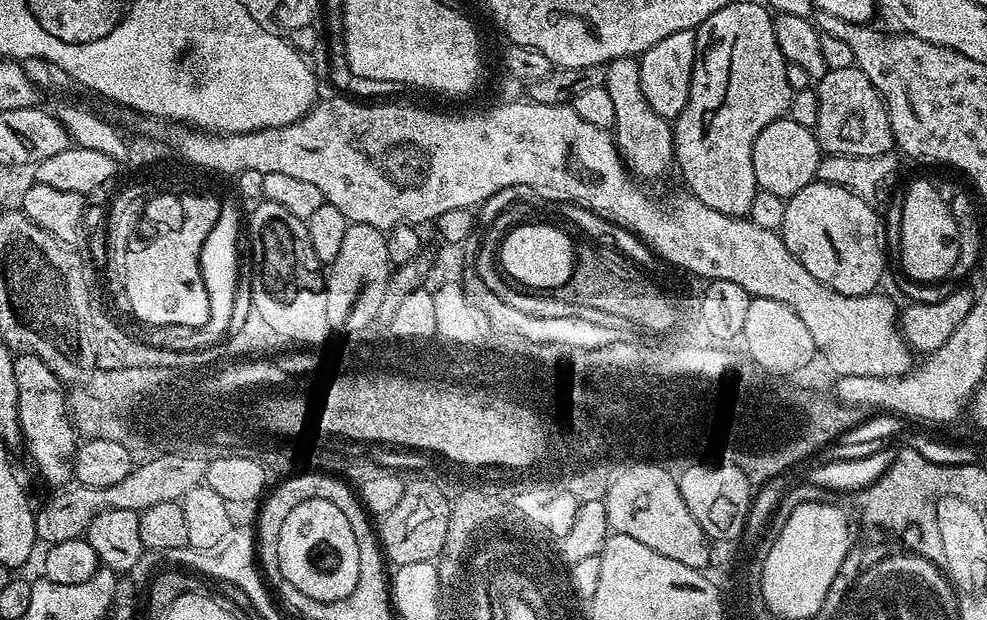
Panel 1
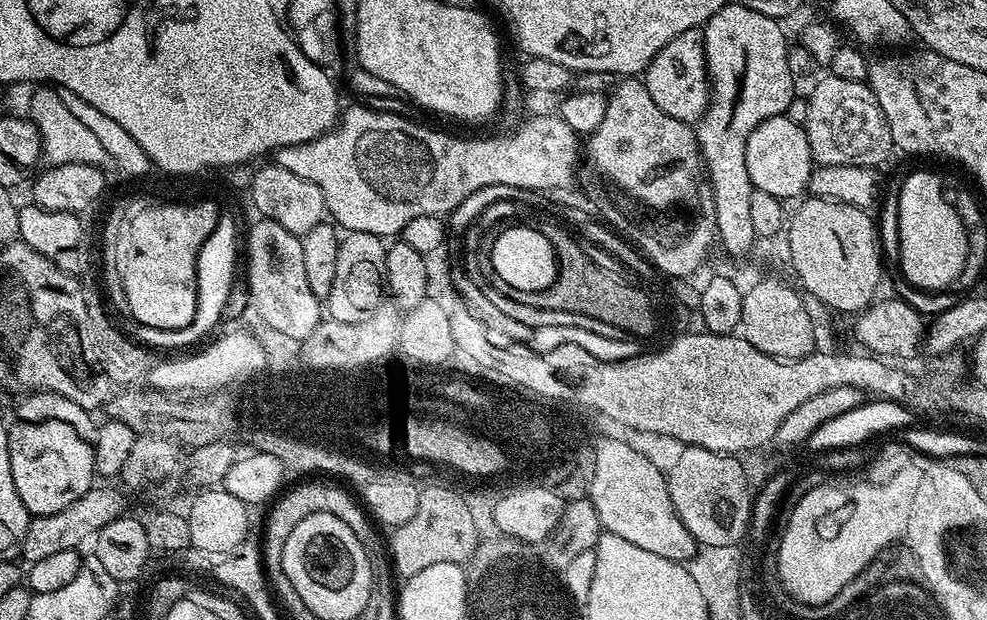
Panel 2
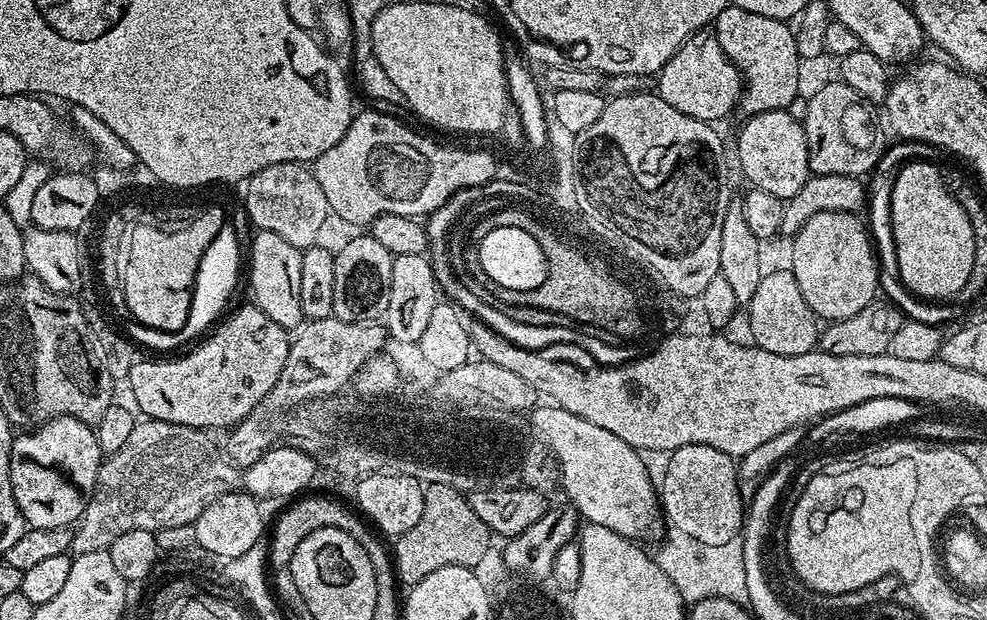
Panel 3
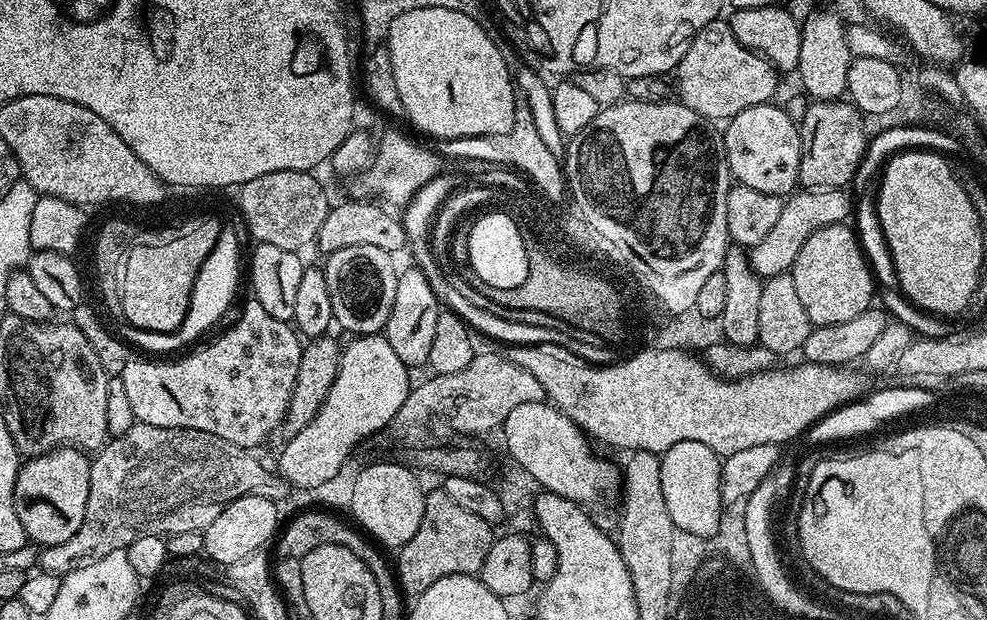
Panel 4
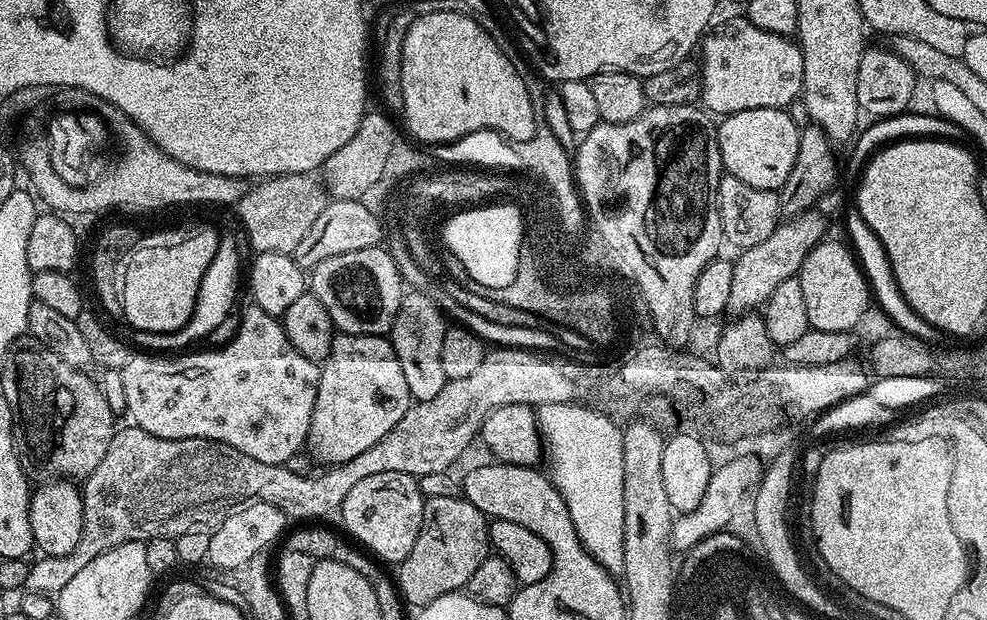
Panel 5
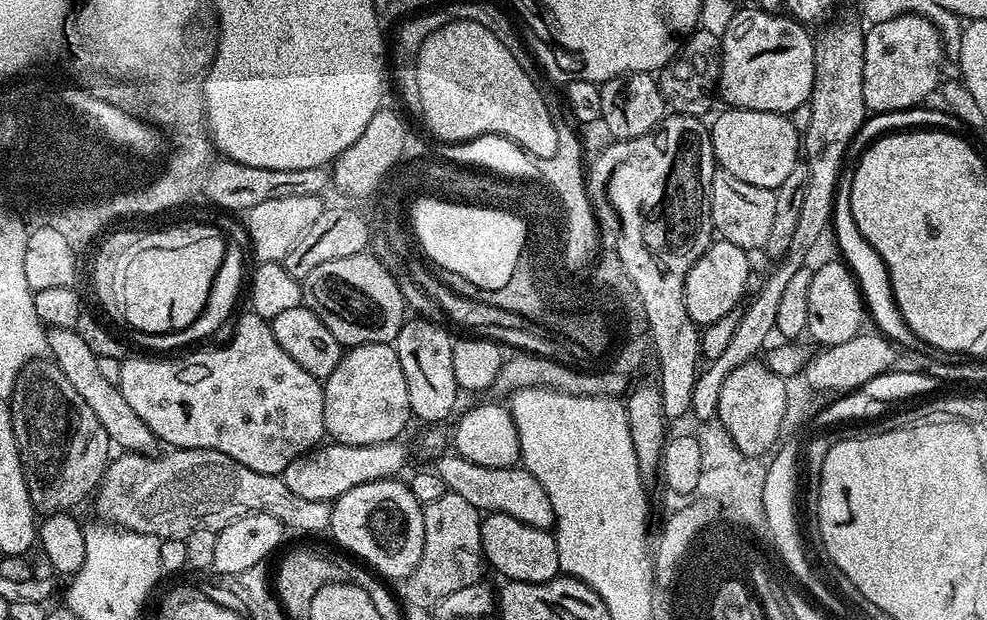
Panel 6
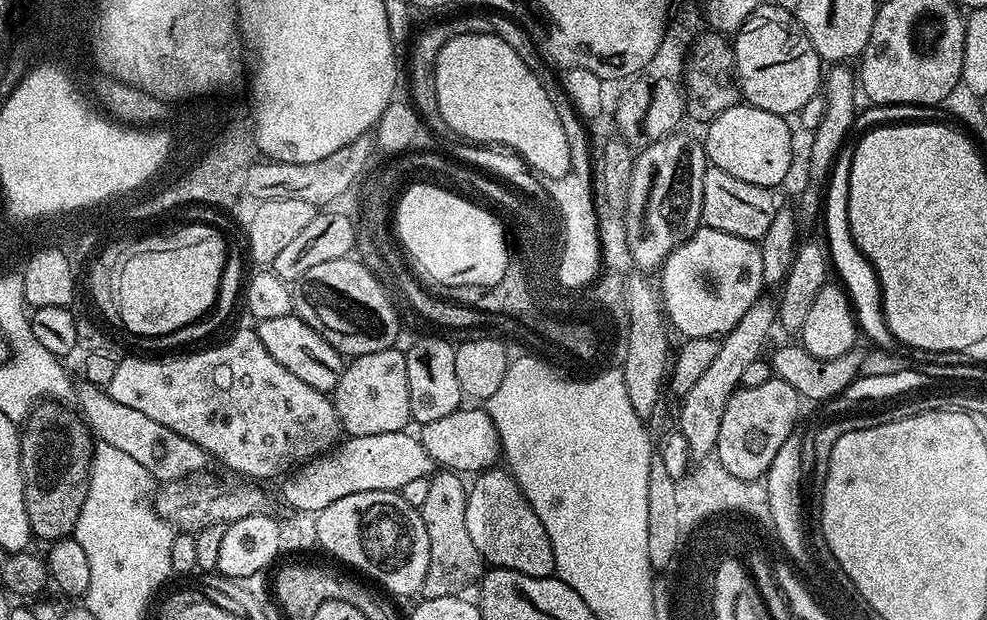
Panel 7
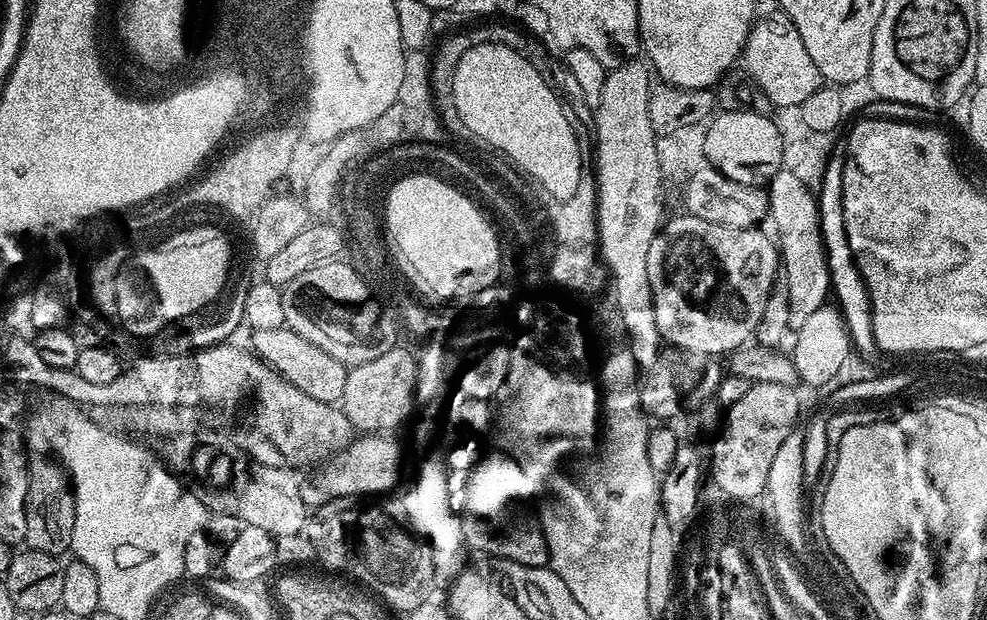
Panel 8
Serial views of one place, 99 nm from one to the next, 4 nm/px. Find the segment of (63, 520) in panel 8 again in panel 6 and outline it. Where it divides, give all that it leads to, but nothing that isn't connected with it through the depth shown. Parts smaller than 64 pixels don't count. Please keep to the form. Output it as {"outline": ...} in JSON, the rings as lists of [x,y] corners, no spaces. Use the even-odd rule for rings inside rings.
{"outline":[[[33,358],[25,363],[14,382],[10,407],[20,465],[33,508],[44,516],[76,510],[72,508],[78,507],[87,496],[89,499],[99,488],[100,479],[110,463],[110,441],[106,430],[102,430],[102,422],[98,422],[94,410],[86,406],[86,401],[78,395],[78,390],[70,386],[66,374],[62,374],[62,370],[58,370],[58,366],[48,358]]]}

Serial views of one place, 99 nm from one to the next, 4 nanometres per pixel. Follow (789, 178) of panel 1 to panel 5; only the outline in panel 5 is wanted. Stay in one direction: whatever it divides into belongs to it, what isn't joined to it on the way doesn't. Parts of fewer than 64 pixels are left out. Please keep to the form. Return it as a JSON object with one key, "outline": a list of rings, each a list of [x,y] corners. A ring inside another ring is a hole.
{"outline":[[[759,108],[742,110],[719,121],[716,137],[724,172],[734,178],[742,178],[750,186],[778,190],[786,182],[794,162],[798,158],[800,129],[783,108]]]}

